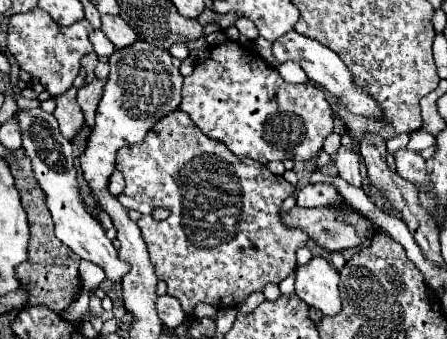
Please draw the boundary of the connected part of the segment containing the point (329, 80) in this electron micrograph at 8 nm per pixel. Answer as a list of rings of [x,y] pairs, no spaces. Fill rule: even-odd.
[[[289,31],[289,33],[285,33],[281,39],[277,39],[277,41],[273,43],[272,52],[279,63],[283,63],[283,61],[295,61],[295,63],[299,63],[299,65],[303,67],[303,71],[307,73],[307,77],[309,77],[313,83],[321,85],[325,91],[329,91],[329,93],[333,93],[335,97],[339,97],[339,99],[347,105],[347,109],[349,109],[351,113],[369,115],[369,117],[371,117],[371,115],[375,115],[375,117],[381,115],[377,103],[375,103],[365,91],[361,91],[361,89],[357,89],[357,87],[353,85],[353,79],[351,79],[349,69],[345,67],[345,63],[339,59],[337,53],[329,51],[329,47],[325,47],[325,45],[321,45],[321,43],[317,43],[317,41],[313,41],[313,39],[305,37],[305,35],[301,35],[301,33],[297,33],[297,31]]]

